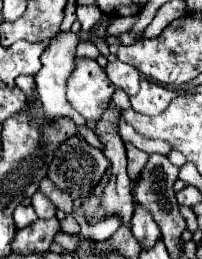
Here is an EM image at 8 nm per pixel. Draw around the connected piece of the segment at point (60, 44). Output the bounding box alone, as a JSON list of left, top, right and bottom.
[34,31,86,125]

